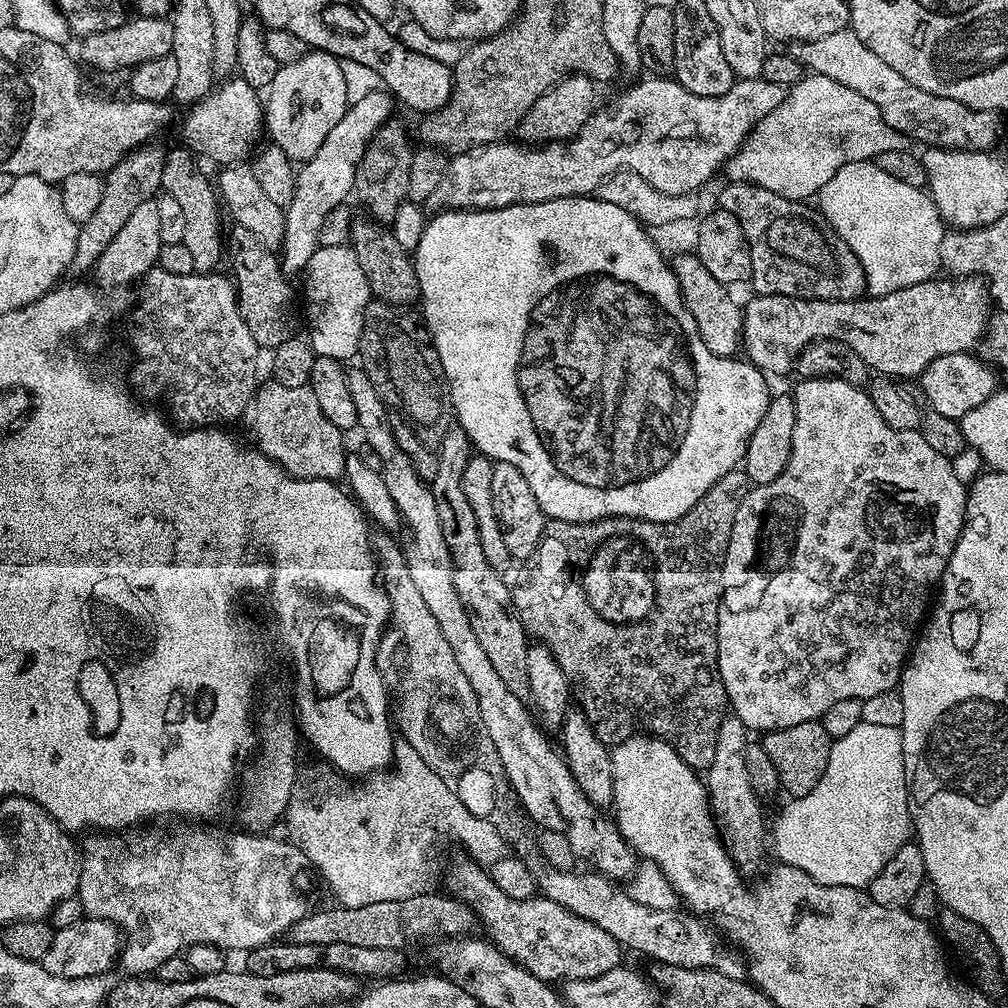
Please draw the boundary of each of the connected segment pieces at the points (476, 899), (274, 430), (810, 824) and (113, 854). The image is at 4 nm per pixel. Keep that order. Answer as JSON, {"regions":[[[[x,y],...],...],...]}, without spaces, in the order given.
{"regions":[[[[464,858],[461,864],[449,870],[447,891],[472,907],[482,932],[484,928],[483,935],[491,943],[539,980],[567,982],[598,978],[598,974],[621,967],[622,945],[606,934],[602,926],[575,916],[553,900],[547,900],[543,894],[530,900],[515,900],[502,894],[502,890],[494,886],[491,875],[471,859]]],[[[275,382],[267,383],[257,387],[250,405],[255,447],[297,480],[339,481],[344,475],[345,433],[334,426],[326,414],[322,414],[314,390],[310,390],[307,384],[282,386]]],[[[865,723],[854,726],[854,730],[850,730],[850,734],[846,734],[842,739],[833,743],[830,750],[830,762],[826,762],[826,770],[822,774],[818,786],[814,786],[814,790],[810,790],[810,794],[789,799],[787,802],[789,804],[781,810],[780,817],[776,820],[776,829],[773,832],[771,829],[770,832],[771,847],[772,844],[776,847],[777,857],[775,859],[779,863],[794,866],[819,884],[867,889],[868,883],[876,877],[878,870],[882,870],[882,866],[886,866],[886,862],[890,862],[890,858],[894,858],[894,854],[898,852],[903,844],[909,843],[914,832],[912,815],[908,812],[908,783],[904,780],[904,759],[902,758],[902,734],[900,729],[894,726],[870,726]]],[[[180,822],[177,828],[172,828],[168,832],[168,836],[159,836],[156,832],[140,832],[144,830],[136,830],[131,834],[133,836],[128,836],[124,834],[88,834],[83,837],[84,840],[84,848],[82,844],[82,859],[80,861],[80,887],[78,889],[78,899],[80,904],[85,910],[85,913],[91,919],[94,920],[108,920],[111,924],[115,924],[117,929],[126,937],[126,943],[123,945],[122,951],[118,957],[119,967],[125,968],[125,973],[128,976],[142,976],[145,974],[152,974],[159,969],[159,966],[162,962],[166,962],[171,956],[183,953],[185,950],[192,948],[196,944],[211,944],[213,948],[218,948],[223,950],[225,953],[231,954],[231,952],[241,952],[241,954],[247,954],[252,951],[252,949],[257,948],[258,946],[266,946],[267,944],[271,944],[273,942],[279,941],[281,937],[283,937],[291,928],[294,927],[300,921],[303,916],[307,916],[310,912],[310,906],[308,906],[307,902],[304,901],[304,896],[300,893],[300,888],[296,885],[296,876],[300,876],[304,872],[304,868],[307,869],[309,867],[308,859],[306,858],[306,854],[302,854],[302,850],[298,850],[298,846],[294,846],[287,839],[281,838],[281,840],[275,840],[274,837],[268,836],[272,834],[247,834],[245,831],[239,830],[240,832],[228,832],[223,836],[220,832],[211,832],[210,829],[204,828],[208,826],[189,826],[187,823]]]]}

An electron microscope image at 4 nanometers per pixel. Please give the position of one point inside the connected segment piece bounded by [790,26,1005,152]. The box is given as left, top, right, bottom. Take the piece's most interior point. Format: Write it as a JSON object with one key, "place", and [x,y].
{"place":[936,122]}

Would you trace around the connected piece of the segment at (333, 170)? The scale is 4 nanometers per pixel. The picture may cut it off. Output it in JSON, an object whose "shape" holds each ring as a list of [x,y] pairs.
{"shape":[[[384,90],[372,92],[358,102],[349,103],[342,120],[330,131],[318,152],[299,165],[294,198],[290,198],[288,207],[284,209],[284,237],[278,249],[285,273],[303,273],[310,258],[320,247],[318,233],[322,230],[326,214],[330,214],[334,206],[345,203],[349,199],[347,196],[353,195],[358,162],[362,162],[362,154],[374,134],[393,115],[392,104],[393,97]]]}

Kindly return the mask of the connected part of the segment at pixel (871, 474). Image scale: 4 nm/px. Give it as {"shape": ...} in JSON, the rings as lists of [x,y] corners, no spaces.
{"shape":[[[839,376],[801,379],[799,383],[790,392],[794,402],[790,462],[786,462],[786,470],[782,470],[774,482],[755,485],[742,506],[738,506],[724,555],[724,567],[720,569],[722,591],[716,623],[718,670],[731,711],[745,728],[757,734],[798,726],[798,722],[819,720],[826,710],[830,710],[830,706],[834,706],[834,702],[842,702],[846,698],[864,701],[874,698],[874,694],[891,692],[899,685],[905,663],[914,648],[914,637],[929,611],[934,589],[944,577],[950,554],[960,540],[968,505],[968,488],[952,469],[953,461],[938,454],[938,450],[926,442],[923,431],[894,430],[886,426],[886,422],[882,422],[882,414],[874,410],[874,402],[870,402],[867,391],[861,385],[846,382]]]}

